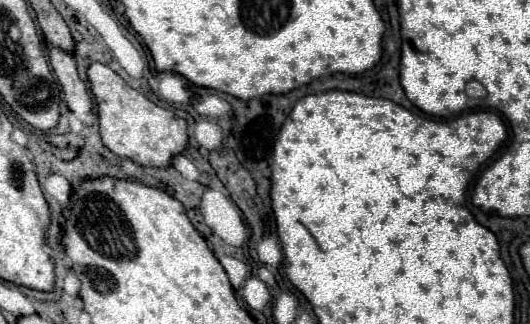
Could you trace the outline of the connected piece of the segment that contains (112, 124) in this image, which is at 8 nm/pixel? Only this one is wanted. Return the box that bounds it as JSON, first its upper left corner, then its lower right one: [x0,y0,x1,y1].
[88,64,188,168]

